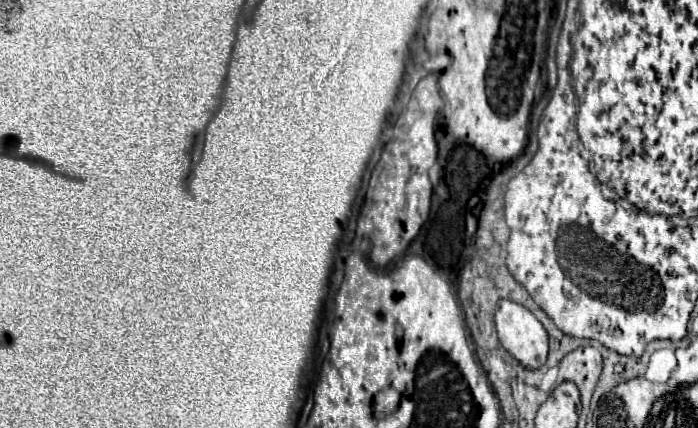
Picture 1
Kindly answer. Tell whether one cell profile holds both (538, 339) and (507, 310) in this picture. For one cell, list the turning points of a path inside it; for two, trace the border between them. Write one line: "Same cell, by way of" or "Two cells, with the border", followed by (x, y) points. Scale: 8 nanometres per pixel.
Same cell, by way of (534, 328), (523, 322), (517, 311)

